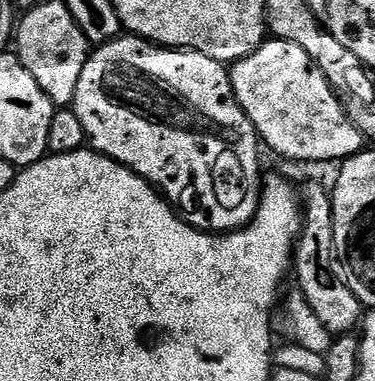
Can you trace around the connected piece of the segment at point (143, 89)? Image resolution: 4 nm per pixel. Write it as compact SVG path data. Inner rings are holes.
M124 34L118 39L111 39L108 43L100 43L87 56L85 69L81 69L81 81L77 81L77 93L73 110L77 117L81 117L81 125L85 125L87 143L100 155L107 155L117 161L122 167L128 167L133 173L140 175L146 183L150 183L189 226L198 231L208 233L226 233L237 231L250 223L255 212L259 209L261 194L261 178L259 179L259 147L261 140L255 132L253 121L241 109L235 99L231 84L230 70L213 57L205 57L200 51L188 51L174 47L160 47L158 43L150 43L148 39L140 39L138 35Z

